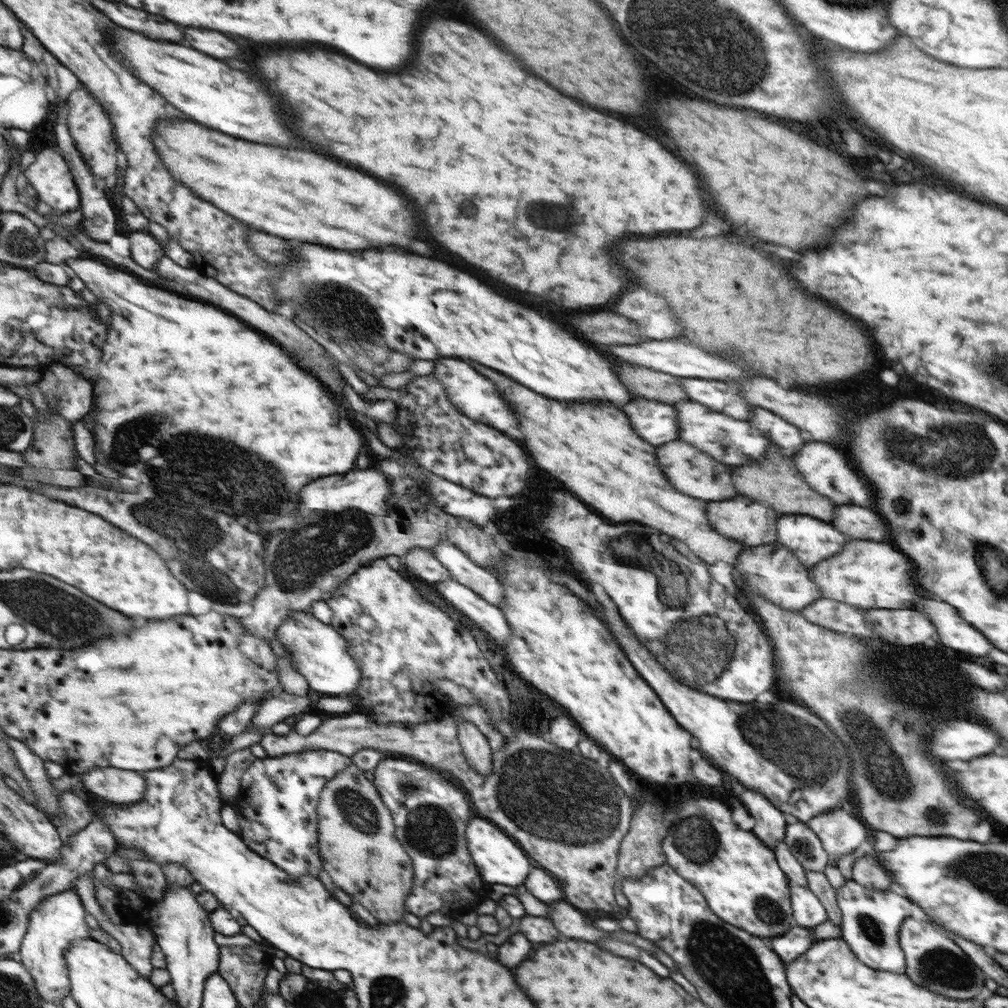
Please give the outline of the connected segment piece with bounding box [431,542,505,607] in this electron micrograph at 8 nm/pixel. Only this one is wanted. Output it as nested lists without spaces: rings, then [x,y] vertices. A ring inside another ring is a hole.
[[[440,542],[431,550],[456,582],[467,586],[495,607],[504,602],[505,590],[497,575],[478,566],[465,551],[451,542]]]

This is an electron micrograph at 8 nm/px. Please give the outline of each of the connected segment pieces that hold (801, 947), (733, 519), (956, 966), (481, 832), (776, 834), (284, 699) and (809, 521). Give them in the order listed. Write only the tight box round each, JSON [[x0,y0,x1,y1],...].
[[771,925,814,963],[714,496,778,547],[899,914,985,998],[470,818,532,886],[741,787,787,846],[254,694,316,728],[778,514,850,566]]

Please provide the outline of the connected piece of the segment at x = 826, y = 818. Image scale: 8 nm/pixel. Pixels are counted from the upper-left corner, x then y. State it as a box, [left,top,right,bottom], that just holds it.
[806,806,866,865]

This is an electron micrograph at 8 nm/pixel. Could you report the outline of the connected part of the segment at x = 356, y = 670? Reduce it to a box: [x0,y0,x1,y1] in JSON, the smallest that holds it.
[278,612,360,694]

